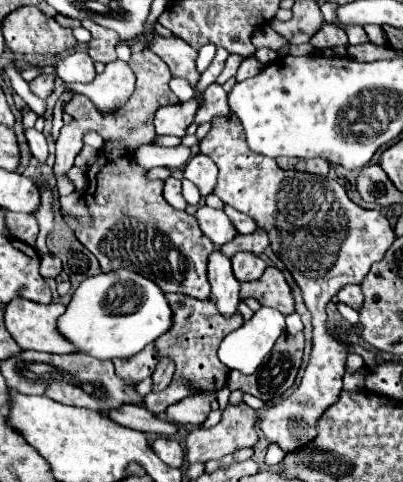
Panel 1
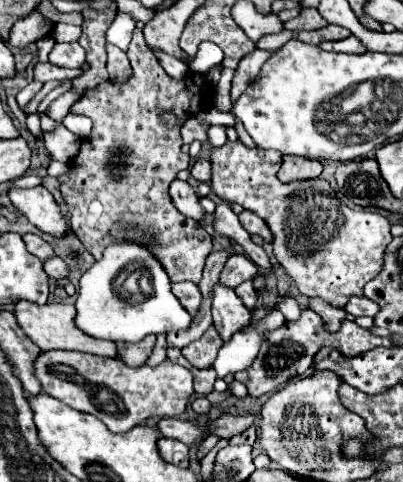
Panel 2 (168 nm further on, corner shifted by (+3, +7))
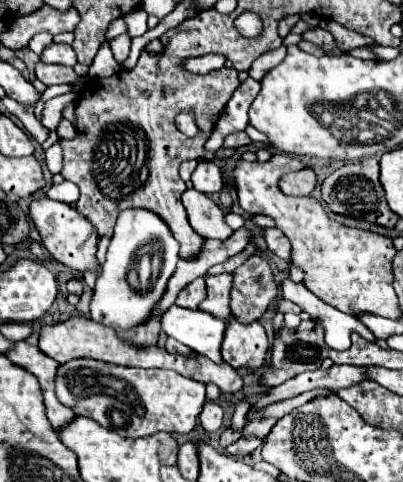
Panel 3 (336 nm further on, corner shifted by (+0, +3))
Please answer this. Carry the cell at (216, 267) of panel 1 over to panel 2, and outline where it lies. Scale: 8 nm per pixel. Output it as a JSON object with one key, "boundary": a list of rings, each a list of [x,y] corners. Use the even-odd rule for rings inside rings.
{"boundary":[[[216,283],[212,291],[212,317],[214,327],[222,335],[224,341],[228,341],[236,331],[246,327],[250,323],[250,311],[244,307],[240,297],[226,285]]]}

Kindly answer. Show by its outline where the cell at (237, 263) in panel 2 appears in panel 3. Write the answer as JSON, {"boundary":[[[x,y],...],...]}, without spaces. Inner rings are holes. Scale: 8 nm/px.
{"boundary":[[[229,273],[205,277],[205,281],[207,281],[207,299],[199,303],[199,309],[207,311],[207,313],[213,313],[219,319],[227,319],[231,315],[231,311],[229,311],[231,279],[233,277]]]}

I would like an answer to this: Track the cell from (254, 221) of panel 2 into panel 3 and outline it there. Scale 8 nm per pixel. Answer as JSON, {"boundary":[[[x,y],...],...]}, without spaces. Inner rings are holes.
{"boundary":[[[265,229],[265,241],[267,247],[281,259],[291,261],[291,243],[279,229]]]}

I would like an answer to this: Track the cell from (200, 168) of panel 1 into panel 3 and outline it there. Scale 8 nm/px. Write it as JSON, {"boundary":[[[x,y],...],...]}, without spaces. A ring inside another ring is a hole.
{"boundary":[[[199,161],[197,169],[193,171],[193,187],[205,195],[217,193],[223,187],[223,179],[221,179],[221,169],[211,163],[211,161]]]}

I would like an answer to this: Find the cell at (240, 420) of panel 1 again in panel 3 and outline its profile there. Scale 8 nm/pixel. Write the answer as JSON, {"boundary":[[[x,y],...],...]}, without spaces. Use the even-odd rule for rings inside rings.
{"boundary":[[[315,389],[315,391],[309,391],[309,393],[297,395],[297,397],[293,397],[293,399],[279,401],[279,403],[275,403],[275,405],[269,405],[269,407],[265,407],[263,411],[251,409],[249,419],[255,419],[255,417],[277,417],[277,419],[279,419],[279,417],[291,413],[293,409],[297,409],[299,405],[305,405],[307,401],[311,401],[311,399],[315,399],[315,397],[325,397],[325,395],[331,395],[331,393],[335,393],[335,391],[333,391],[333,389]]]}

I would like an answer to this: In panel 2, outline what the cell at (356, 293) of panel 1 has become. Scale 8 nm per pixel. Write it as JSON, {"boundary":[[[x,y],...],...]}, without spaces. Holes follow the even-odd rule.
{"boundary":[[[352,295],[348,299],[348,303],[344,305],[344,309],[350,315],[354,315],[354,317],[358,317],[358,315],[370,315],[370,317],[374,317],[378,313],[378,305],[372,299],[364,297],[364,295],[360,295],[360,297],[358,295]]]}

